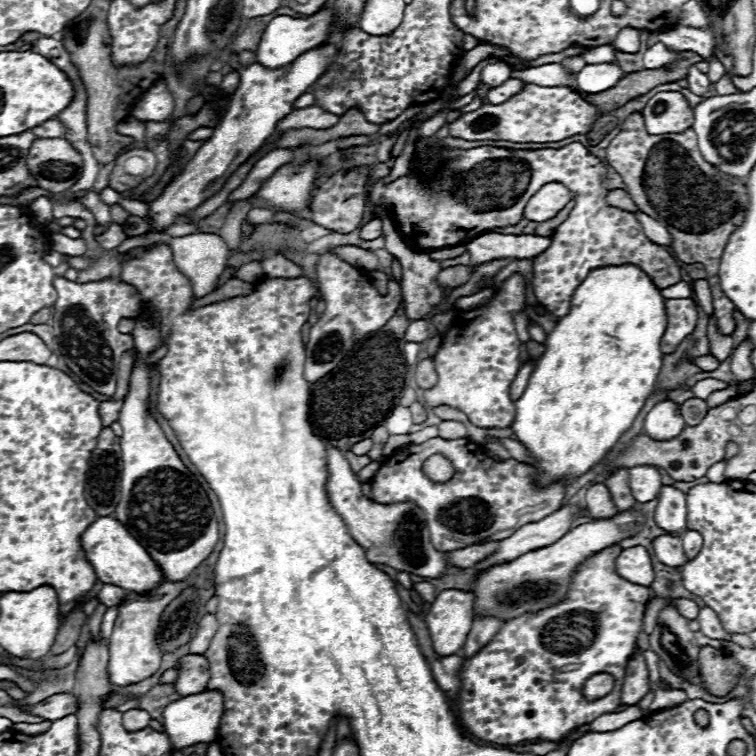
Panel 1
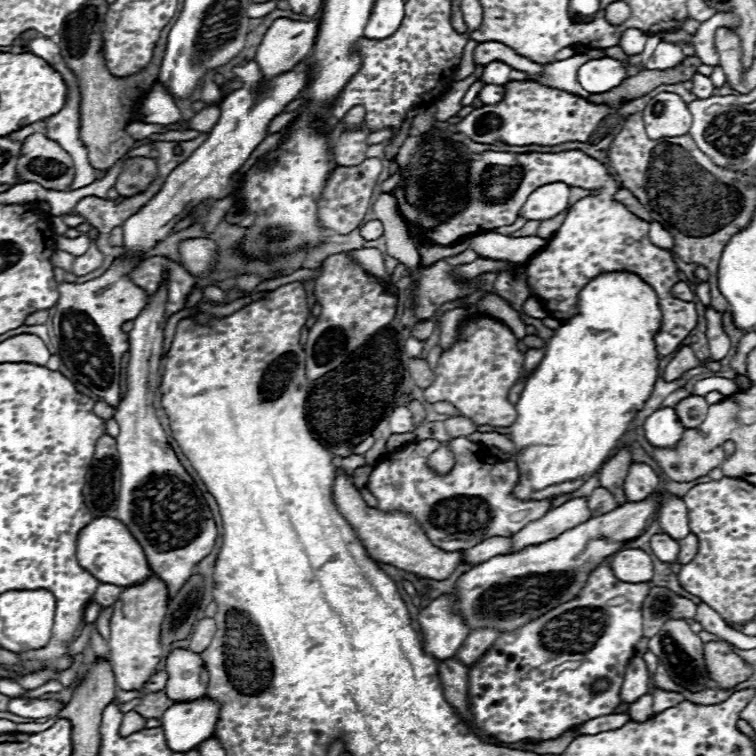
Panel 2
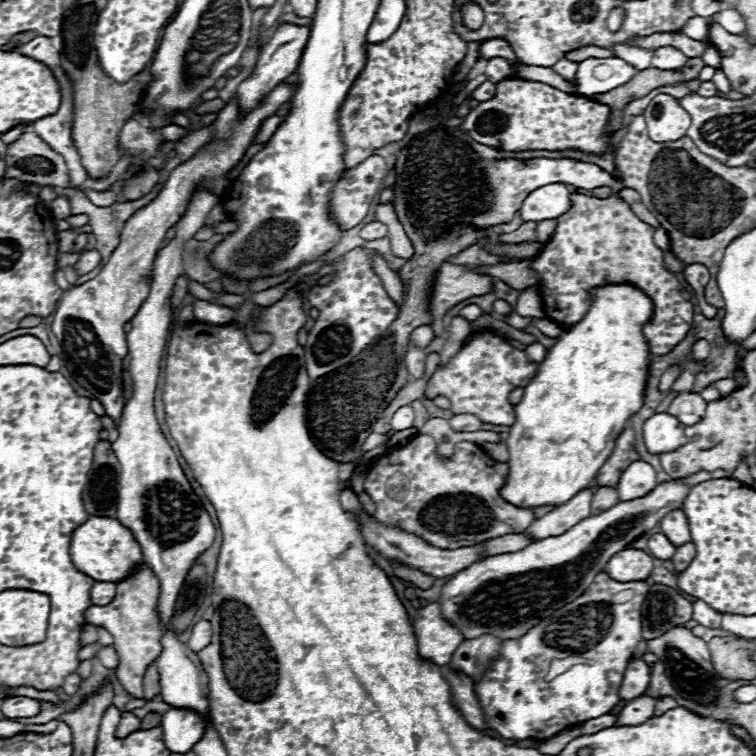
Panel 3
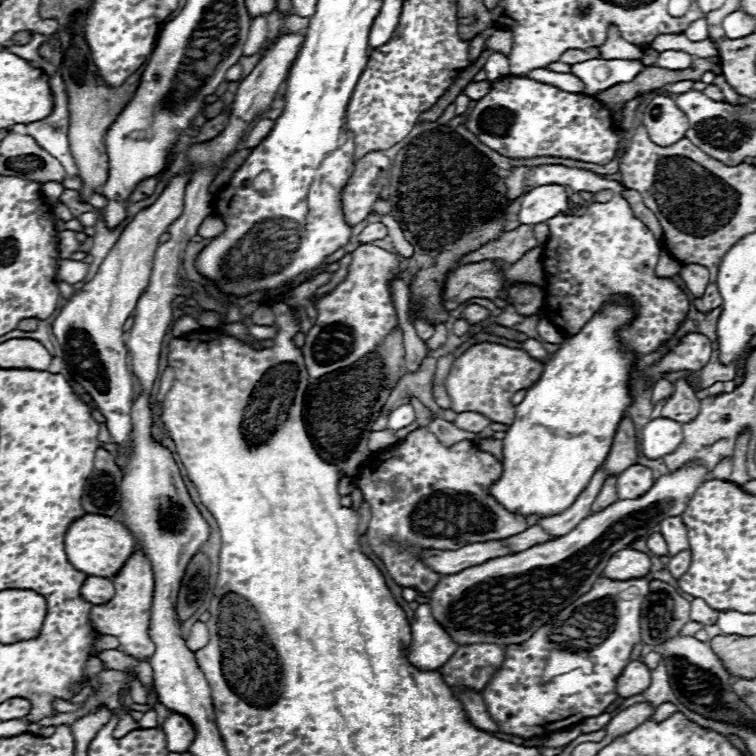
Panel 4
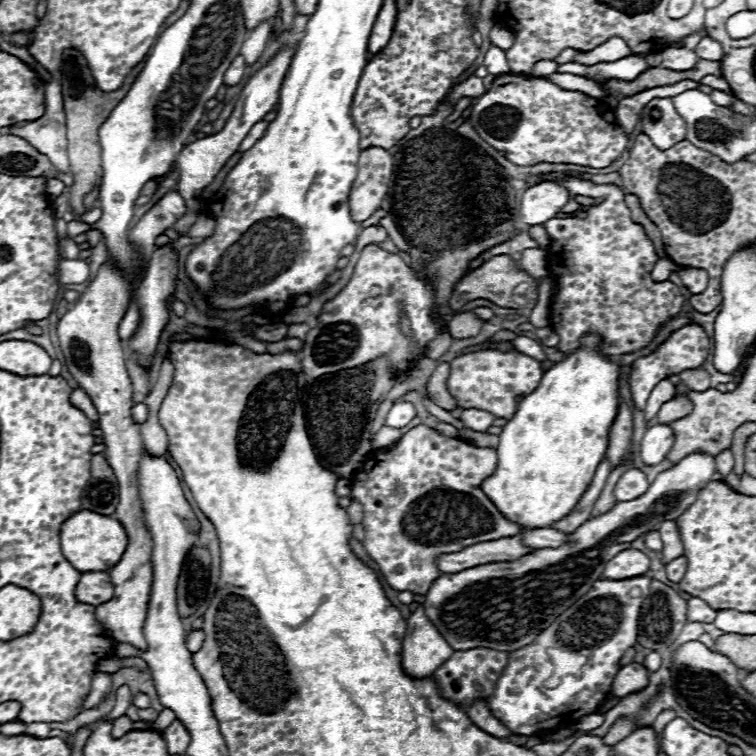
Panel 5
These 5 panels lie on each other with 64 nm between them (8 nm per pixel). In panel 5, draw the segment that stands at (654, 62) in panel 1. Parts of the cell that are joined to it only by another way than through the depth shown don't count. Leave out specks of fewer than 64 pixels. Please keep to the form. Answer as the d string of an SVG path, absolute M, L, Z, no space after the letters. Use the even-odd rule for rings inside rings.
M698 30L694 34L690 34L686 38L686 46L684 48L666 48L662 50L662 68L668 70L692 70L692 66L696 66L696 62L700 60L694 54L694 46L706 36L706 30Z

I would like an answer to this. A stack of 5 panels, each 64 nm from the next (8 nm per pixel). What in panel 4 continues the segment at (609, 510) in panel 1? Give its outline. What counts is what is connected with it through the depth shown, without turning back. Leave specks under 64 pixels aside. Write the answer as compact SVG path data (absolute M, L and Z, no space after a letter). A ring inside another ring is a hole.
M612 476L612 478L608 478L608 480L604 482L600 494L596 496L596 500L594 500L594 504L592 504L592 512L596 514L596 512L608 508L608 506L610 506L612 502L616 502L616 500L618 500L618 496L616 496L616 476Z

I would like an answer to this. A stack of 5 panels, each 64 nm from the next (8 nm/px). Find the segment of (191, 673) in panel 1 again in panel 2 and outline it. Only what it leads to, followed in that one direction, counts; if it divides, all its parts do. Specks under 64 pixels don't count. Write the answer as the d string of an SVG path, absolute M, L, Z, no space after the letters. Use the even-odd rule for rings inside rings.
M174 650L166 662L168 682L166 694L174 702L204 698L208 686L208 672L200 654L190 650Z

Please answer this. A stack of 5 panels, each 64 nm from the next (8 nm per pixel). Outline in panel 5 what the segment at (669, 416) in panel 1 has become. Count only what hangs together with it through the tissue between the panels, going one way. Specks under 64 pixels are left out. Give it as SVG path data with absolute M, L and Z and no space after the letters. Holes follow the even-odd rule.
M654 424L644 432L644 438L640 442L640 456L646 464L658 464L666 458L666 454L674 446L674 430L670 424Z

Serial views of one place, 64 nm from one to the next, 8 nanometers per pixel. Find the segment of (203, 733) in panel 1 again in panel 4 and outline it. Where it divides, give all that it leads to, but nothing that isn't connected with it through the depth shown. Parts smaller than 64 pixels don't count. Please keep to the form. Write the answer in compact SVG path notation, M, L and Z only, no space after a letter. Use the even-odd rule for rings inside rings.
M170 712L160 728L166 734L166 748L170 752L180 752L180 754L188 752L190 744L196 738L194 724L186 716L182 716L178 712Z

